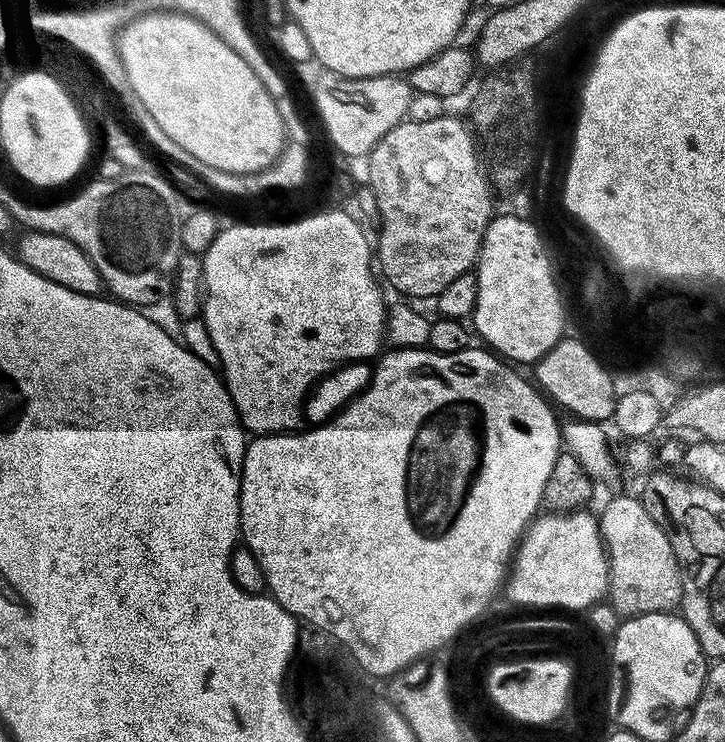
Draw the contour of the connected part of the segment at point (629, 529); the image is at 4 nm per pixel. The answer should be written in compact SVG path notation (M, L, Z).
M635 495L616 496L601 512L600 538L604 541L604 549L608 552L608 590L607 599L621 617L641 616L642 614L658 614L659 612L675 613L680 606L682 590L682 566L676 561L676 552L670 546L670 538L650 518L646 506Z

